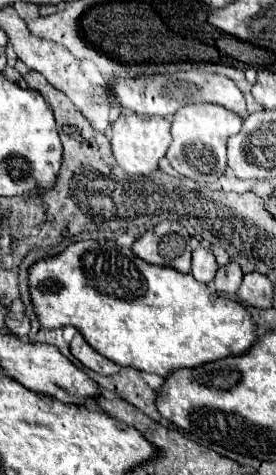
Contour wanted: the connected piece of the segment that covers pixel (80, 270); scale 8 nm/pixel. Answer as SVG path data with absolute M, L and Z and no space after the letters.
M94 239L70 243L62 253L44 257L28 269L28 289L42 329L72 325L100 355L118 365L136 367L162 377L172 369L198 367L230 355L240 355L256 341L256 325L240 303L210 293L208 287L196 283L192 275L184 275L170 267L150 265L136 257L132 249L116 243L100 245Z

